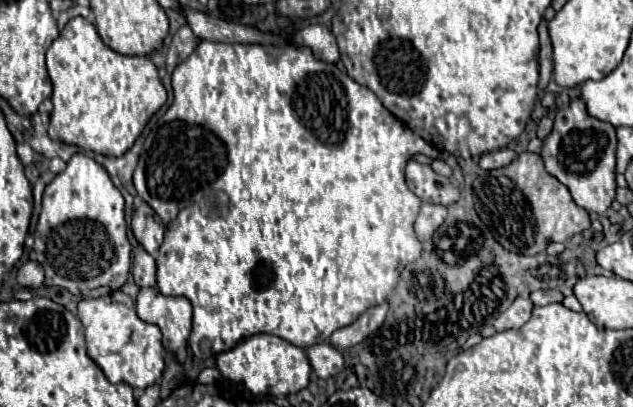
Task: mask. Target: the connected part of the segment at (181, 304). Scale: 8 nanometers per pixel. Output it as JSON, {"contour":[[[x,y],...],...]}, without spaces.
{"contour":[[[142,288],[136,300],[136,312],[140,320],[158,324],[162,330],[164,348],[176,356],[182,364],[186,362],[186,344],[192,330],[192,306],[186,298],[162,296],[156,288]]]}

